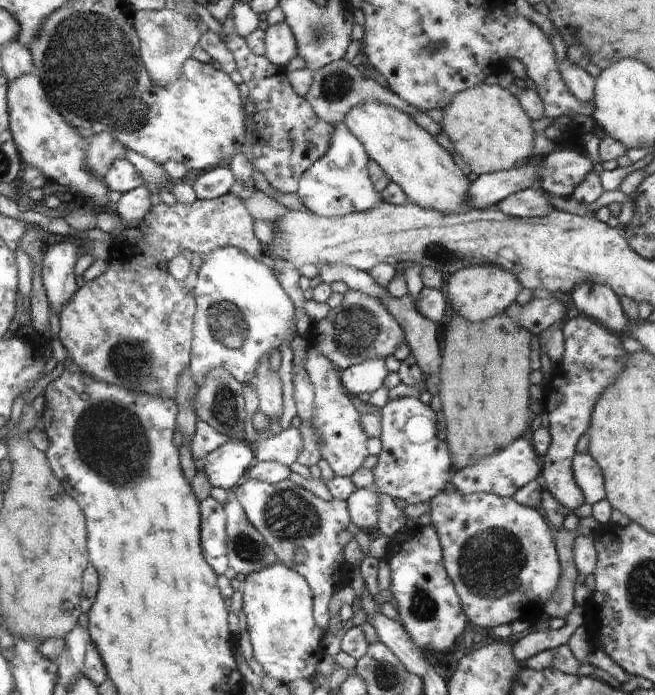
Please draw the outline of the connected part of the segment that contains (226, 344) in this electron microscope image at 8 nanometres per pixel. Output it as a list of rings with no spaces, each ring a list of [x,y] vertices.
[[[231,246],[214,249],[198,269],[196,285],[191,292],[195,300],[195,313],[191,359],[187,368],[197,384],[196,392],[209,371],[220,367],[226,369],[240,384],[251,384],[261,359],[270,358],[285,339],[293,339],[298,335],[294,323],[294,303],[278,283],[270,263],[254,260],[245,250]]]

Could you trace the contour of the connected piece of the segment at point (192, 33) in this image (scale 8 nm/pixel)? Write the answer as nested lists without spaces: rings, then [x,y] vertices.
[[[163,8],[161,10],[141,10],[131,13],[138,58],[147,74],[158,87],[165,87],[176,82],[181,75],[184,63],[192,59],[191,54],[200,40],[200,29],[195,20],[180,11]]]

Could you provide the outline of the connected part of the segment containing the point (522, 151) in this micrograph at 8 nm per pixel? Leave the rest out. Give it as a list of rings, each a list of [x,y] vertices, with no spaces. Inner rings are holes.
[[[484,82],[458,93],[443,111],[444,117],[440,124],[442,130],[452,141],[455,151],[461,156],[462,162],[465,162],[470,170],[476,174],[483,175],[498,171],[509,171],[518,162],[532,156],[536,136],[536,132],[532,127],[533,119],[524,112],[520,102],[508,89],[504,89],[500,85],[489,85]]]

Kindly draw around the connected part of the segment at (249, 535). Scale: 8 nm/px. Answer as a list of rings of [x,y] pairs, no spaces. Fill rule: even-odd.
[[[234,490],[228,493],[228,499],[223,506],[227,524],[227,559],[230,568],[238,574],[250,574],[278,562],[275,552],[265,543],[263,536],[251,525],[244,509],[237,501]]]

